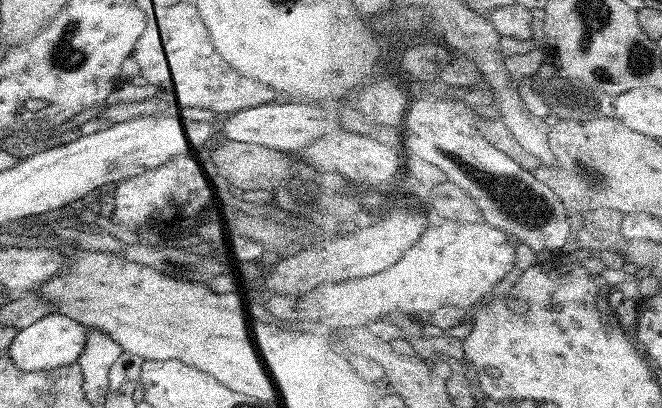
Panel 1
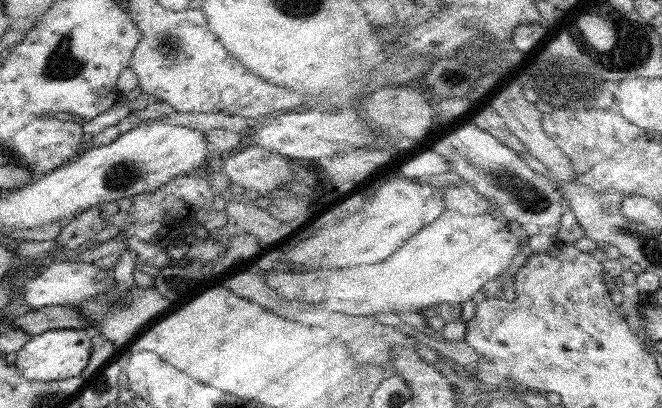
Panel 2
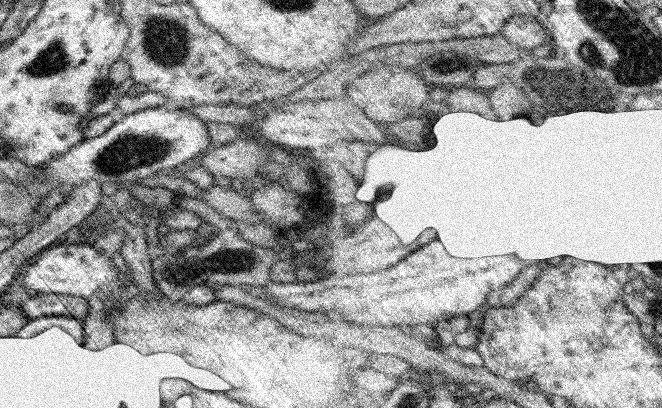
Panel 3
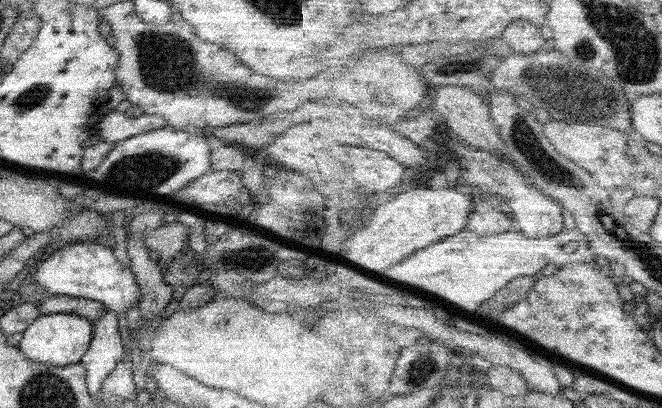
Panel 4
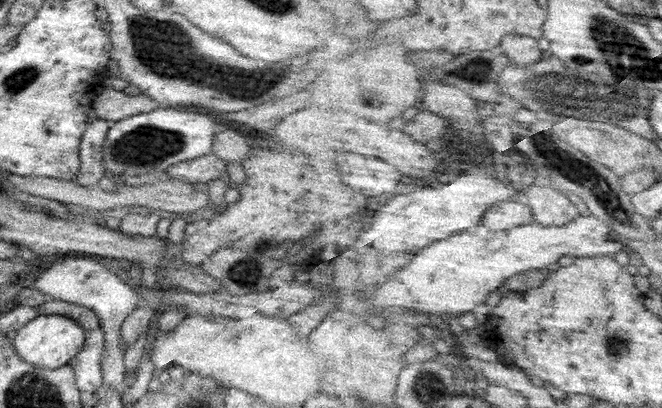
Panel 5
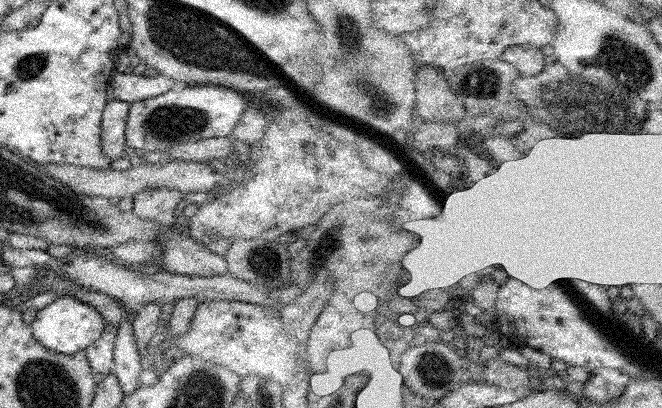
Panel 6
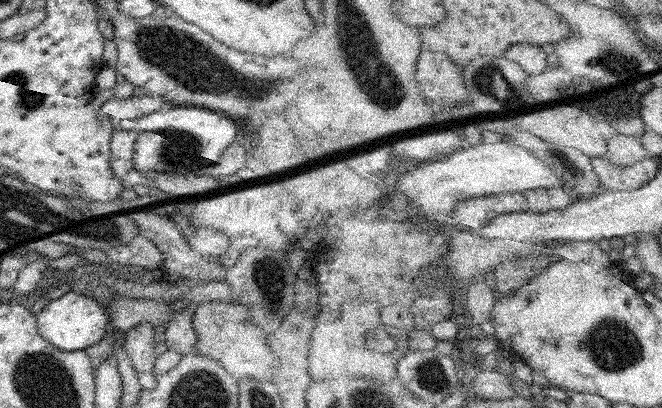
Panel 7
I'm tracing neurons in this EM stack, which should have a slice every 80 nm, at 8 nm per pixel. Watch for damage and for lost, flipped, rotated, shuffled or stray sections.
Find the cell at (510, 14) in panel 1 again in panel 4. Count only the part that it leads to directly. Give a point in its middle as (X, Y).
(523, 36)

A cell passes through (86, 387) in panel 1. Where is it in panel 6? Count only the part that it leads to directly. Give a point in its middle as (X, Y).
(99, 355)

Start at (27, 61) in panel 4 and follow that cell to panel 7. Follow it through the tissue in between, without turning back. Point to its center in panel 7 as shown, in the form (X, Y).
(46, 115)

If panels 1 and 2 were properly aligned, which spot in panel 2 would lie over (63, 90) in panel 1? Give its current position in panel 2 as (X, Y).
(65, 100)

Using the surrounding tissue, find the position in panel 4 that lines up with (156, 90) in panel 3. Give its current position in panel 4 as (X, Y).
(152, 113)

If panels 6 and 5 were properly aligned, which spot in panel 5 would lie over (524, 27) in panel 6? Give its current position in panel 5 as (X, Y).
(523, 22)

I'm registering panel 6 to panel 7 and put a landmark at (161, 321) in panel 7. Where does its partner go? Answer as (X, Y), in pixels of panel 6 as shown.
(161, 318)

